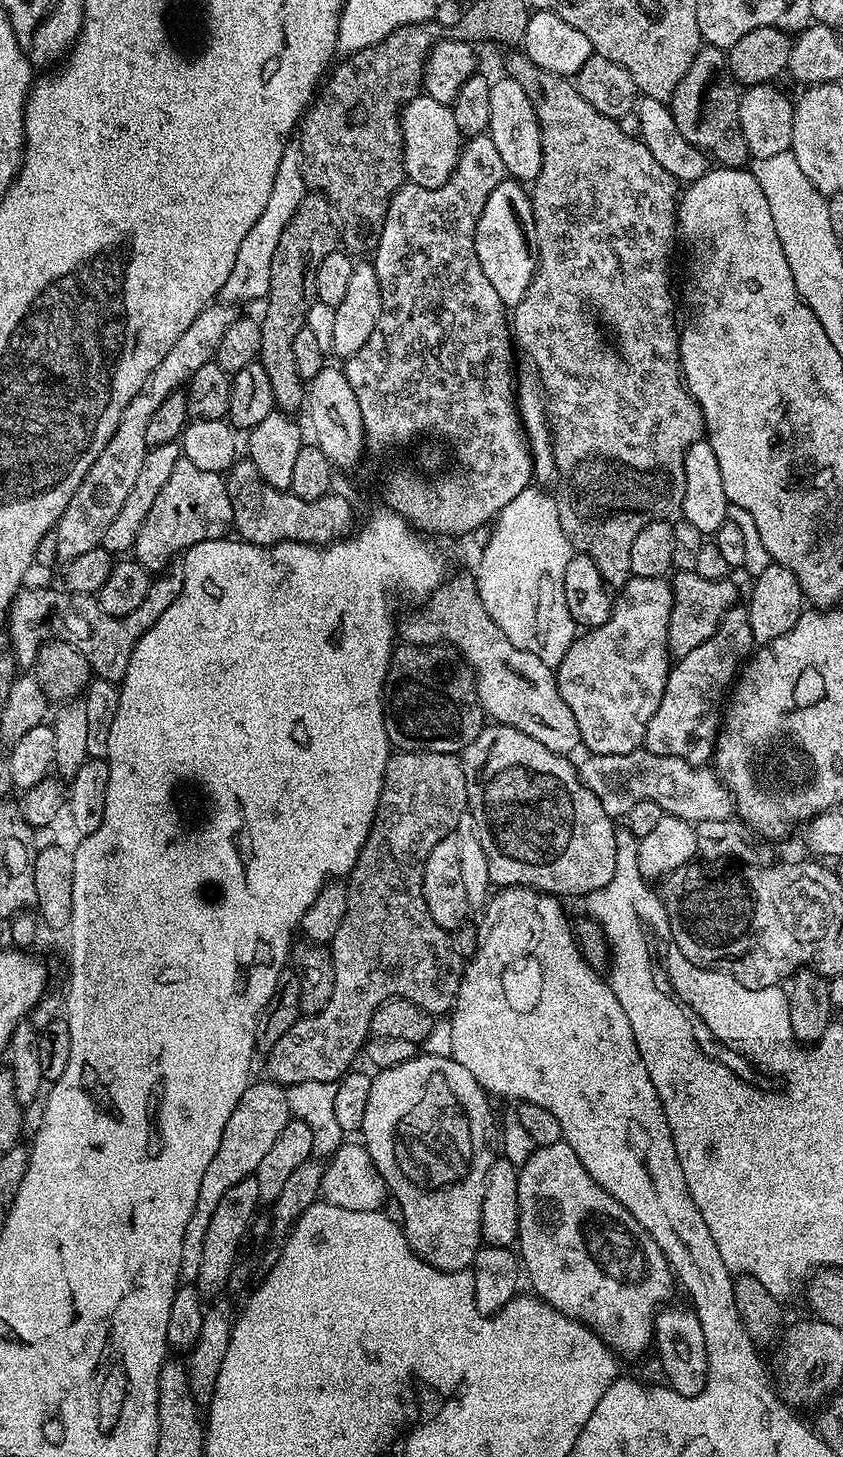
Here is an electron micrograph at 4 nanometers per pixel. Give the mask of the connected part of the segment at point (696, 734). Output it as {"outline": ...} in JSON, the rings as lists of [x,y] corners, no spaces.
{"outline":[[[747,607],[729,608],[720,628],[709,640],[671,665],[664,697],[658,710],[654,710],[654,718],[650,718],[643,747],[659,756],[677,756],[688,764],[707,765],[714,756],[726,693],[733,687],[742,665],[753,651]]]}

